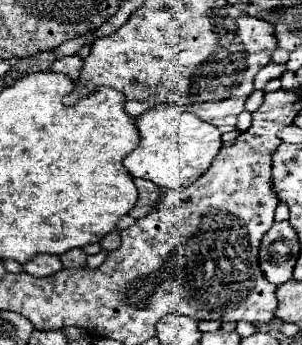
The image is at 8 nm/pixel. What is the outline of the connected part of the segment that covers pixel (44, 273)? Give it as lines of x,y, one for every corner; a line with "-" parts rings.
36,255
22,267
26,273
30,273
34,277
48,277
48,275
58,273
62,269
62,263
60,263
60,257
56,257
56,255

